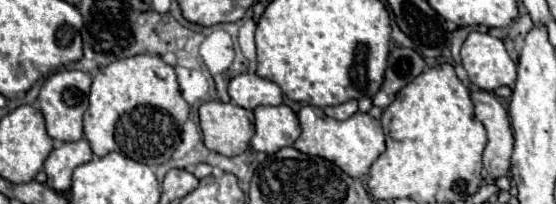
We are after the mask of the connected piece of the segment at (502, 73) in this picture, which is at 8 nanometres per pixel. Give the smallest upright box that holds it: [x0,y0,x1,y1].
[461,30,517,92]

